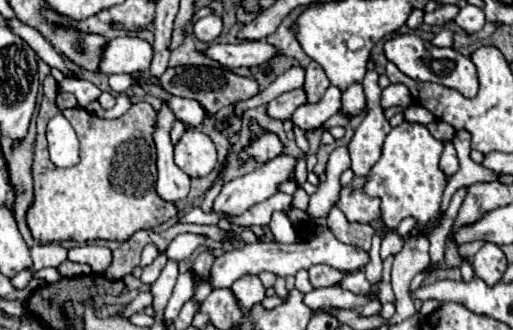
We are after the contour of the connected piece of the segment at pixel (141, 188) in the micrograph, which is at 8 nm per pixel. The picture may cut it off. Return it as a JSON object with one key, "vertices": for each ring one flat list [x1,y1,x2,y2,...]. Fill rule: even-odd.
{"vertices":[[52,75,44,79,44,97,38,111,38,137,34,145,34,205,28,211,28,227,36,241,40,243,54,243,54,241,96,241,96,239,108,239,108,241,126,241,140,229,154,229,168,219,176,217,178,211,172,203,164,203,164,199,156,193,156,145,154,145,154,129,156,129,156,111,148,103,136,103,132,105,122,117,108,121,98,119,84,111,82,107,64,109,62,115,70,121,74,127,78,141,80,141,80,163,68,169,56,167,48,157,48,143,46,143,46,125,48,121,60,113,56,107,56,95,58,95,58,83]]}

